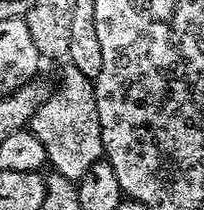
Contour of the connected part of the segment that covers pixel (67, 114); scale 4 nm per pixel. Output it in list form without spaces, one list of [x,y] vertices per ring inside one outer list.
[[[69,64],[64,65],[63,75],[59,78],[59,91],[56,94],[55,91],[48,93],[47,100],[39,105],[37,112],[31,117],[29,129],[37,136],[37,140],[41,140],[41,144],[45,144],[50,169],[78,183],[79,178],[85,176],[85,172],[89,172],[89,168],[93,168],[93,164],[104,157],[94,81],[81,76],[77,68]]]

